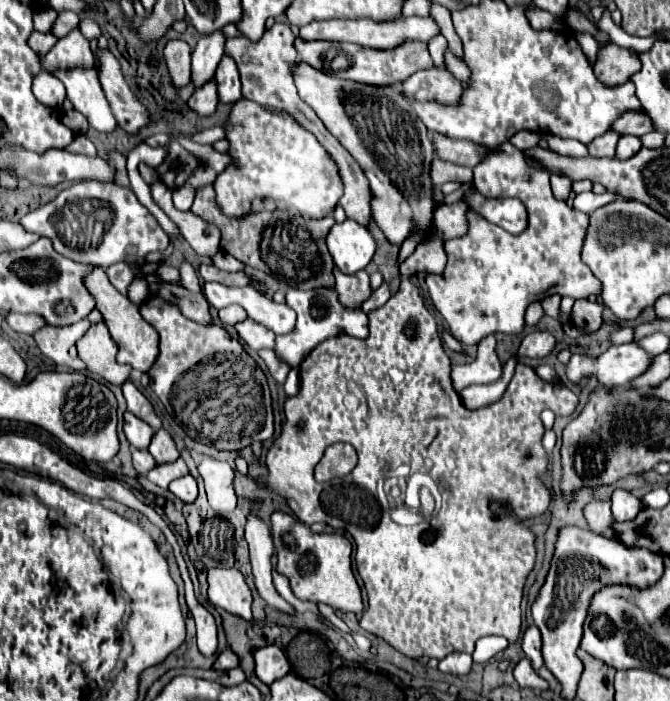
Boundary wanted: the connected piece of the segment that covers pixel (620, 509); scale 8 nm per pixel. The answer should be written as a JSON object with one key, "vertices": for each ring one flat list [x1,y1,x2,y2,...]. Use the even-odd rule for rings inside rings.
{"vertices":[[615,489,613,499,611,499,613,521,633,521,641,509,643,509,643,503,635,499,629,491]]}

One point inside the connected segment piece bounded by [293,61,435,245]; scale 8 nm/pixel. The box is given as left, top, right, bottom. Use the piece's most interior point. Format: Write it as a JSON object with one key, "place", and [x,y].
{"place":[389,141]}

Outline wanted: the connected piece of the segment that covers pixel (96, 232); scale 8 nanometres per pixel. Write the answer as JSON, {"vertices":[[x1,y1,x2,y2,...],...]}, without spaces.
{"vertices":[[79,181,79,183,63,189,53,201,27,213,19,223,23,225,25,231,39,233,39,235,51,239,57,253,61,253,77,263,85,263,85,265,91,263,97,267,109,267,119,261,127,261,127,263,143,261,143,257,147,253,163,251,171,243,167,233,157,223,157,219,137,201,131,187,119,187,119,185,111,185,111,183,101,185,95,181]]}

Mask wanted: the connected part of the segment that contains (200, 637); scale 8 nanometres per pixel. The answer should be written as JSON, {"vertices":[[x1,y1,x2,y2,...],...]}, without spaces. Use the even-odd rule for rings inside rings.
{"vertices":[[197,625,197,645,205,657,211,657,217,649,217,625]]}

